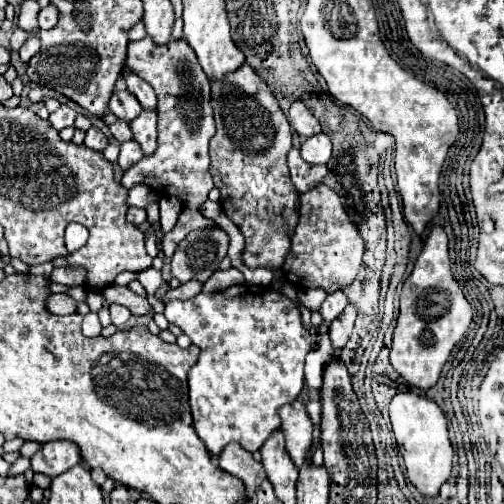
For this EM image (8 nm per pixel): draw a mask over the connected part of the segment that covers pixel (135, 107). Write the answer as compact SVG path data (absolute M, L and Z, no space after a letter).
M115 91L109 101L109 109L115 113L117 119L123 119L127 123L131 123L143 111L143 107L129 91Z

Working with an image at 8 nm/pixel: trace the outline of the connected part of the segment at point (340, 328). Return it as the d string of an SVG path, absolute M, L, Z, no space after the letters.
M347 305L347 309L329 325L329 337L331 337L331 343L335 349L343 349L345 343L349 341L355 317L357 317L355 307Z

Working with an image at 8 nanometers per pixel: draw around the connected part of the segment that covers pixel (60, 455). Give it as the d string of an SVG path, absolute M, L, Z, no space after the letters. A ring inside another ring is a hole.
M51 441L51 443L45 443L31 457L31 463L33 463L35 473L57 477L63 471L67 471L69 467L81 463L81 455L79 455L77 447L69 441Z

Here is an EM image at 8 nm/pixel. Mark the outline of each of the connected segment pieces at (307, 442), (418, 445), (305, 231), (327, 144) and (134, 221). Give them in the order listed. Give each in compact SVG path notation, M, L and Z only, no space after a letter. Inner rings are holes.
M301 401L283 405L279 409L279 415L281 415L281 431L285 435L285 449L293 459L293 463L301 467L301 463L307 459L307 449L311 447L313 423Z
M413 391L397 393L389 405L389 417L393 423L393 433L401 455L405 459L405 469L411 485L425 497L437 497L441 485L449 479L453 463L453 447L447 433L447 419L437 403L427 397L415 395Z
M319 183L311 191L299 195L299 223L291 235L289 255L281 267L289 283L307 289L319 287L327 293L339 291L355 281L363 263L363 251L365 245L359 229L351 219L347 205L343 205L333 189Z
M325 133L309 137L301 145L301 157L311 165L325 165L331 157L331 139Z
M129 207L125 219L127 219L131 225L141 225L141 223L147 221L147 213L145 213L145 209L141 209L141 207Z

